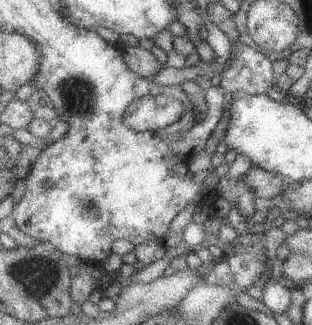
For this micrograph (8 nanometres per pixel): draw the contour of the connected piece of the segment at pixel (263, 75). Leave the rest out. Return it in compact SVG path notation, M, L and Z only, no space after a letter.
M232 43L232 56L229 57L228 69L224 73L222 85L228 96L236 91L246 91L250 94L267 94L271 88L275 88L276 78L273 76L272 61L262 51L256 51L254 47L248 47L244 43Z

